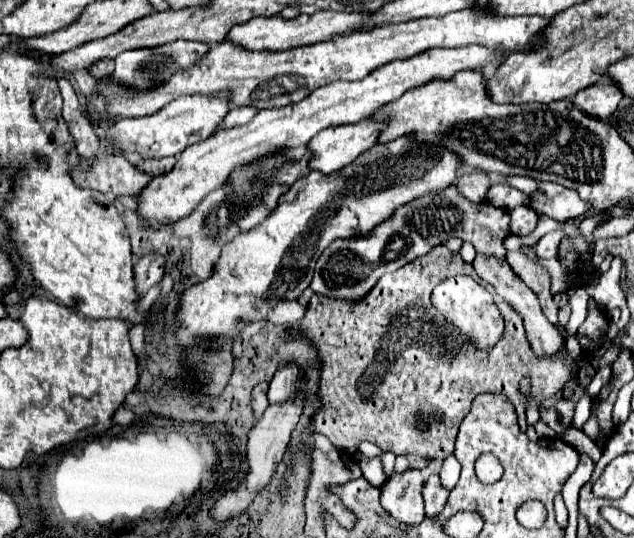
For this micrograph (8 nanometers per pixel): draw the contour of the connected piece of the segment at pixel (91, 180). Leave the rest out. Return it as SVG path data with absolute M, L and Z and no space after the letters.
M96 156L92 162L92 172L84 174L72 172L78 186L90 186L106 194L114 196L136 196L144 184L148 184L150 176L138 172L124 156Z

